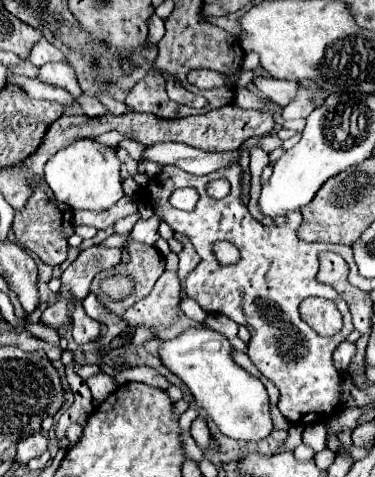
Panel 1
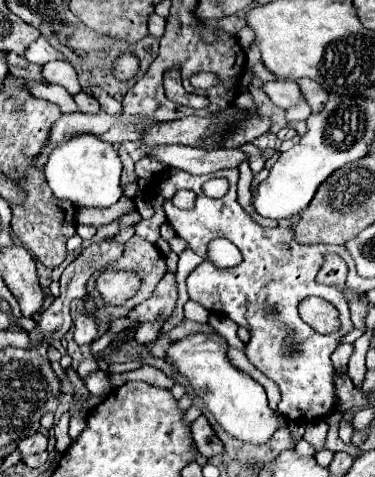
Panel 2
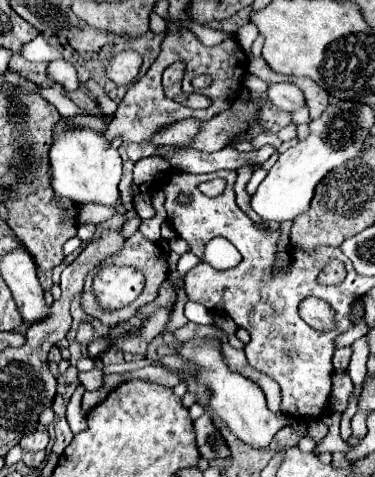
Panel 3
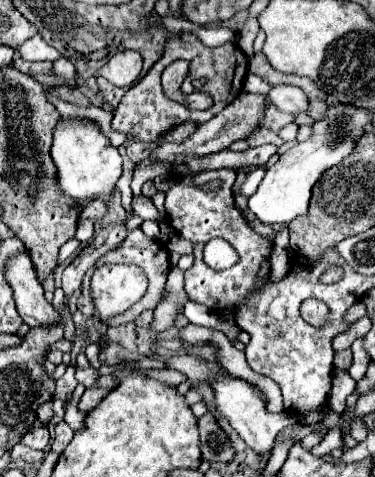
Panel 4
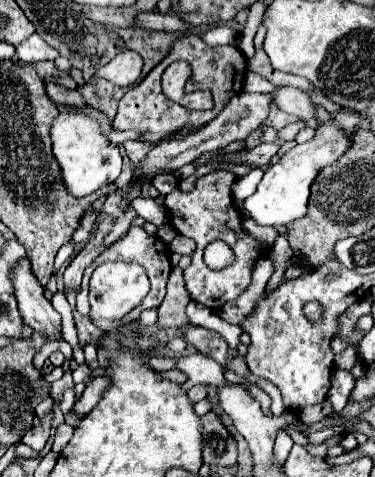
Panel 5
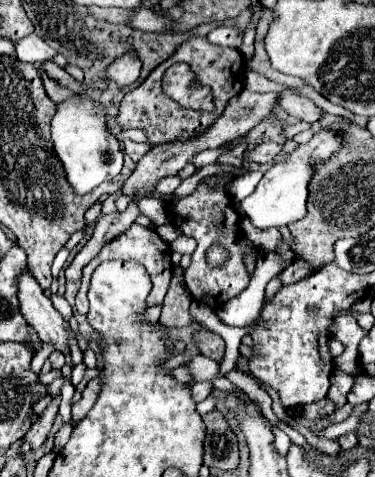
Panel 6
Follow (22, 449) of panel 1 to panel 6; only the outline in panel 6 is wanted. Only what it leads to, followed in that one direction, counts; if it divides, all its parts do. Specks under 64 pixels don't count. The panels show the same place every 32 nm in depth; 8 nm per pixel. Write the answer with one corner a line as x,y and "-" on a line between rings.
54,396
54,398
52,398
52,402
48,404
48,408
38,416
36,424
32,424
32,428
30,428
30,430
28,430
28,434
24,436
24,440
26,440
26,442
30,442
34,450
36,450
36,448
40,448
40,446
42,446
42,442
46,440
46,436
48,436
48,432
50,432
50,428
52,428
52,422
54,422
54,418
56,418
56,414
58,414
60,400
62,400
60,396

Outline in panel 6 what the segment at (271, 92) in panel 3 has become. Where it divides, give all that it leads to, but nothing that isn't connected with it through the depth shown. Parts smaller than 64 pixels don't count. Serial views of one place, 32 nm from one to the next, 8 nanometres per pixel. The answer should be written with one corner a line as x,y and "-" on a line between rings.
284,90
280,94
280,106
288,114
296,116
298,120
304,120
304,122
310,122
310,124
320,120
320,116
322,116
322,108
320,106
316,106
312,100
304,98
304,96
294,94
292,90

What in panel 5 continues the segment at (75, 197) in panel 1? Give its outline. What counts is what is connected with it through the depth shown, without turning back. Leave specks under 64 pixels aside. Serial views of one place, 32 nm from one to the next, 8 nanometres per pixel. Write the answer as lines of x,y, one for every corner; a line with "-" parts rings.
70,104
68,110
58,112
52,122
52,152
62,168
64,184
72,196
88,196
96,192
102,184
114,182
122,172
122,154
116,144
112,144
100,128
100,122
88,116
80,106

